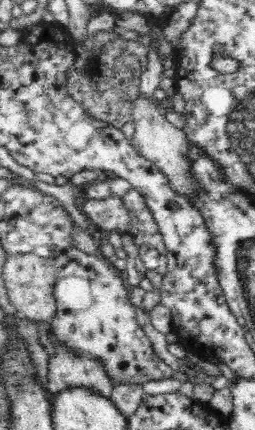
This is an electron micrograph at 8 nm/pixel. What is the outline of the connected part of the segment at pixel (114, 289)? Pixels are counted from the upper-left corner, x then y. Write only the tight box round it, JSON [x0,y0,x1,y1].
[44,248,180,388]

